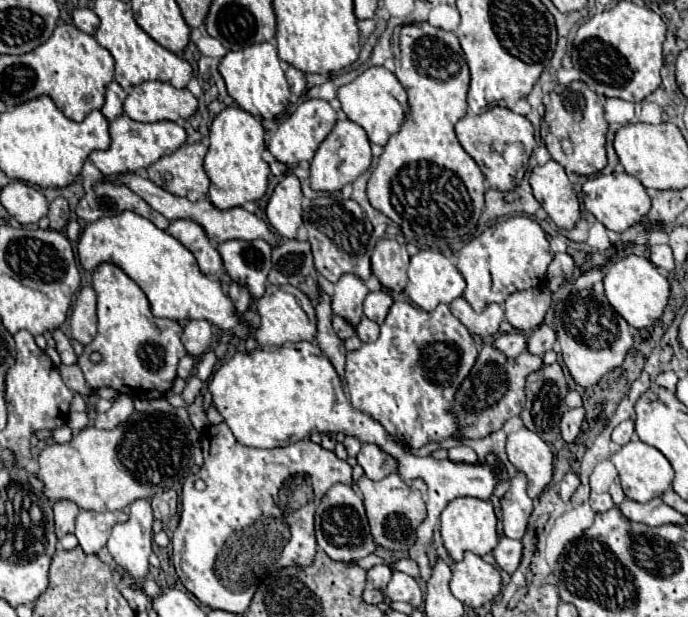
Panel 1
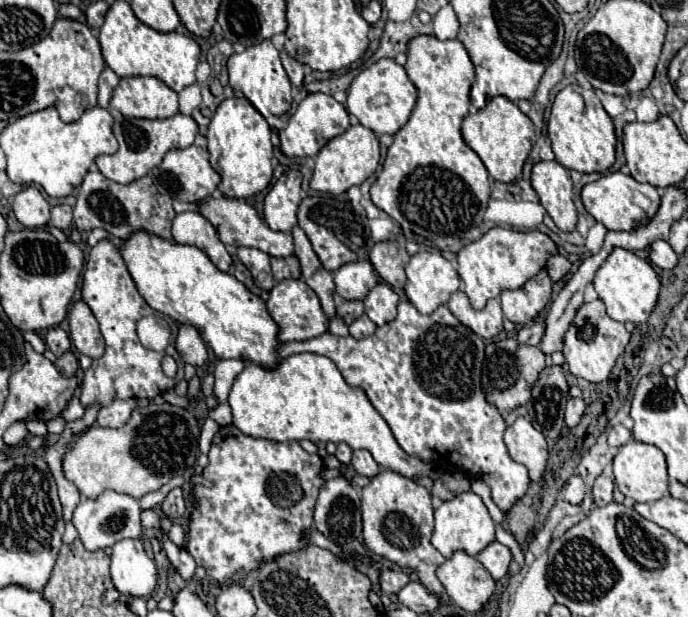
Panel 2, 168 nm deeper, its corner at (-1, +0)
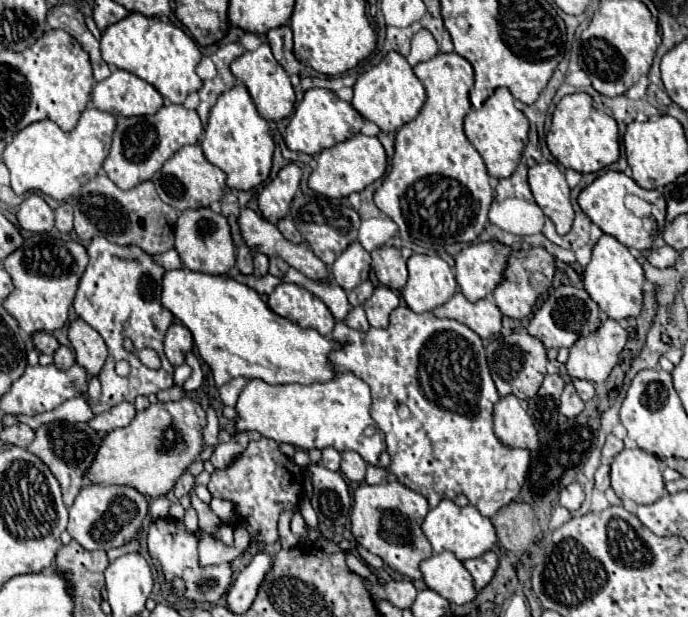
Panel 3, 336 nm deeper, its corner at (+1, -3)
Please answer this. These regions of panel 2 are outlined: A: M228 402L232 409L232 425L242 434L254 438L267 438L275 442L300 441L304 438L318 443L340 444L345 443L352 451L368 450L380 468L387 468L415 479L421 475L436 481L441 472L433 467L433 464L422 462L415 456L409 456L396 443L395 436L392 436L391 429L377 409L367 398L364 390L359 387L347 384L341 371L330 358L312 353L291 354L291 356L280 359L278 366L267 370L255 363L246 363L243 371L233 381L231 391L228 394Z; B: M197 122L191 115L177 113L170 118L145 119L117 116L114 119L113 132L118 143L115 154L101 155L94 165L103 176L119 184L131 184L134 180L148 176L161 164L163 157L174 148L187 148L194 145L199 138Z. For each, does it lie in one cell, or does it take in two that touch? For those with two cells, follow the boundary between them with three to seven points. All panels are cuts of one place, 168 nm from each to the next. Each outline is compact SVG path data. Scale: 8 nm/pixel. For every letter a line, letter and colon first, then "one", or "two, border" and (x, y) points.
A: one
B: one

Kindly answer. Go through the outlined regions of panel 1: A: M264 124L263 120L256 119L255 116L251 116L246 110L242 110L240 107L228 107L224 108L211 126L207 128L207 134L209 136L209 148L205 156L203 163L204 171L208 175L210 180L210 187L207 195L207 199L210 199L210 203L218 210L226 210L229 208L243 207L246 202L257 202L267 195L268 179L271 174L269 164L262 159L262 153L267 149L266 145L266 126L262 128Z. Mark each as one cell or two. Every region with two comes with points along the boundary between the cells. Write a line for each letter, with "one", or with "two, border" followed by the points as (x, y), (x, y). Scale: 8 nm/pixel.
A: one

